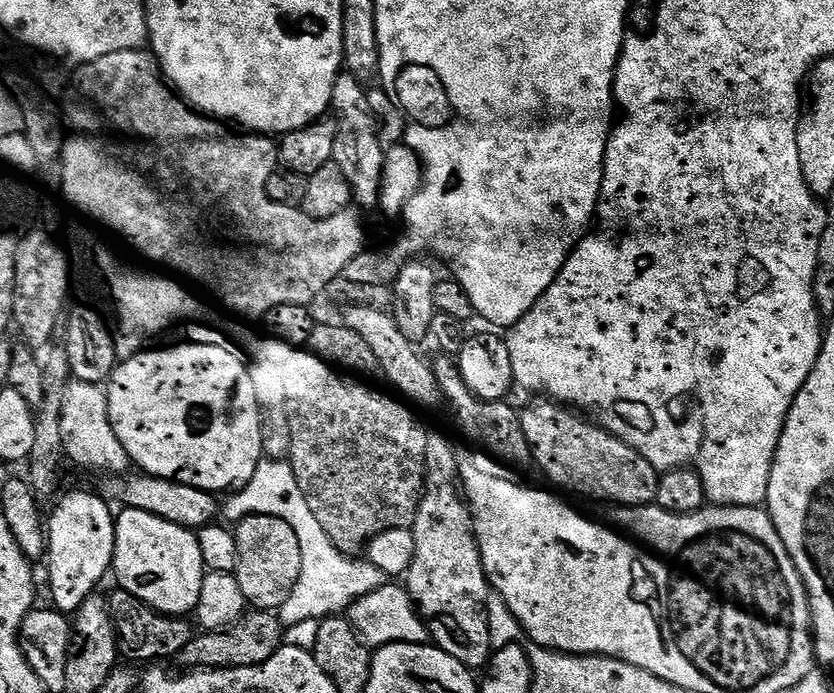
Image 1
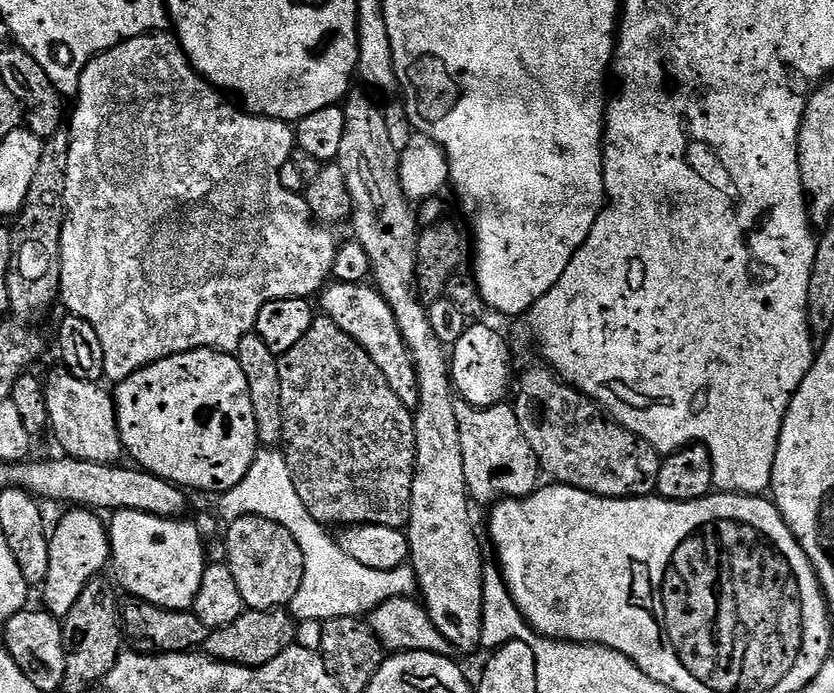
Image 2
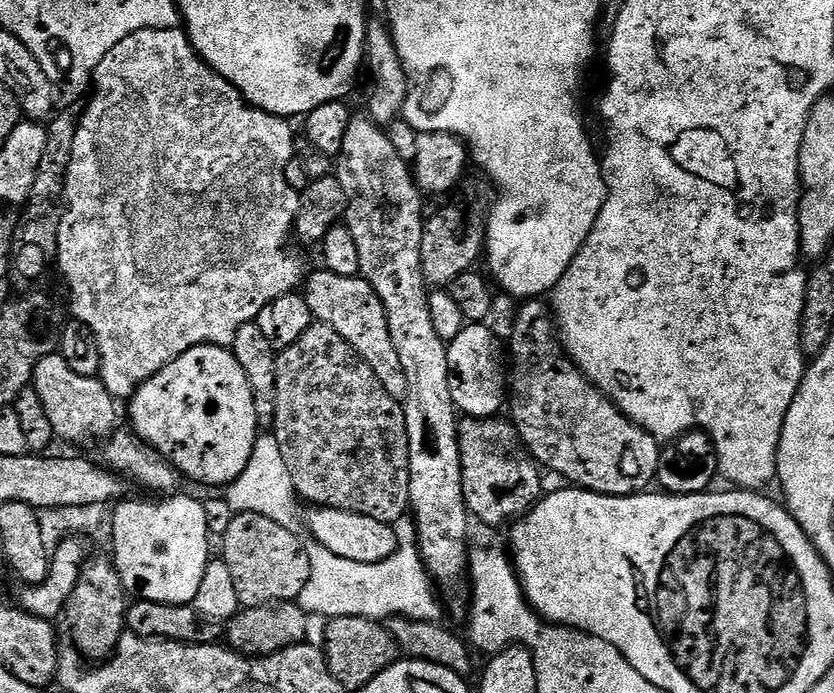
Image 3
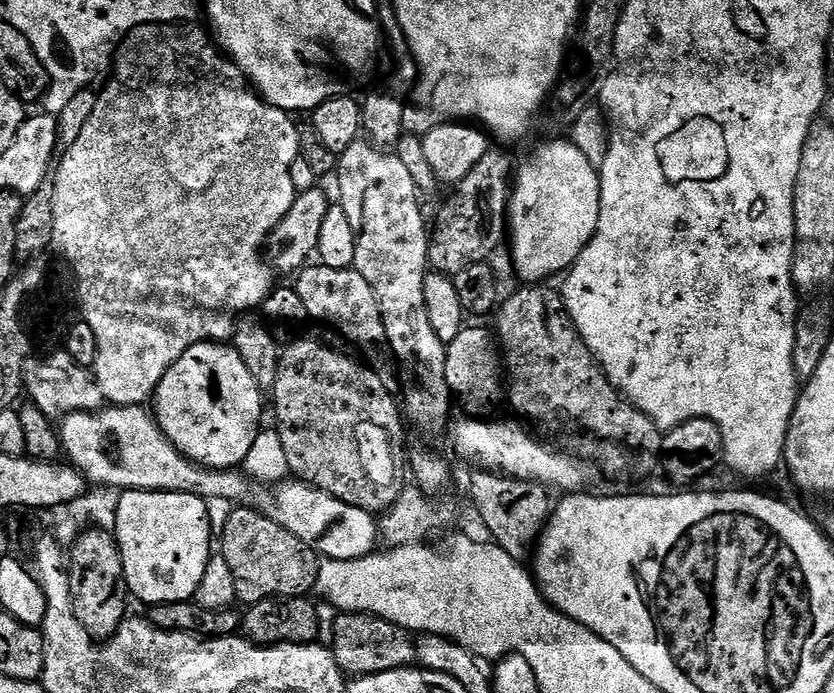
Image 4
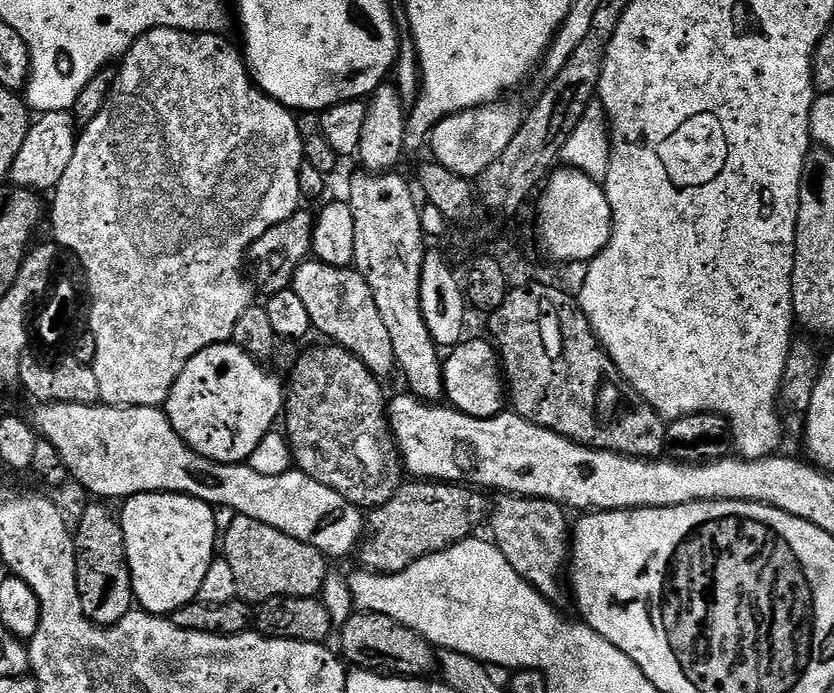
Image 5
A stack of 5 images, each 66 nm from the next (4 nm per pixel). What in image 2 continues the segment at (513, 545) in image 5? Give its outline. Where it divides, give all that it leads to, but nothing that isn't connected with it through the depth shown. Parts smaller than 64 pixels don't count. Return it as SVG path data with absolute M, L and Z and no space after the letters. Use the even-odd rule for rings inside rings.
M459 398L453 399L454 418L458 418L458 434L462 446L462 466L466 474L468 495L480 504L495 505L502 500L522 500L536 491L542 480L540 463L530 450L530 442L526 442L526 434L522 434L522 426L518 426L518 414L511 403L495 404L492 408L475 408L470 402Z

